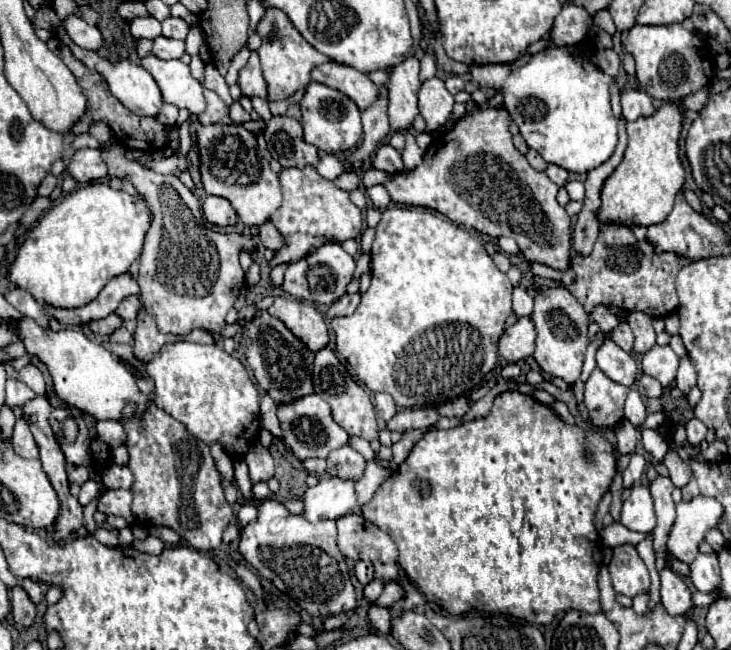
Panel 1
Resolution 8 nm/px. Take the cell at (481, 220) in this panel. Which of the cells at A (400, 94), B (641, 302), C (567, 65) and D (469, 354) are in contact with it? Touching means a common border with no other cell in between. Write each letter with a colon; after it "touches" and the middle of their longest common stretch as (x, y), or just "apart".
A: apart
B: touches (552, 266)
C: touches (508, 112)
D: touches (437, 212)

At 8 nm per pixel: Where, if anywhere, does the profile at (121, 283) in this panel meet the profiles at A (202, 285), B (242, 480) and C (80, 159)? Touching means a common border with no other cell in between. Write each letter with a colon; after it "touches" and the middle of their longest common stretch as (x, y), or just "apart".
A: touches (139, 285)
B: apart
C: apart

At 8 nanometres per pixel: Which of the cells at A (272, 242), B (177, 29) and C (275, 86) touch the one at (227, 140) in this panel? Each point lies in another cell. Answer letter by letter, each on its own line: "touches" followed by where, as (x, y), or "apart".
A: touches (261, 223)
B: apart
C: apart

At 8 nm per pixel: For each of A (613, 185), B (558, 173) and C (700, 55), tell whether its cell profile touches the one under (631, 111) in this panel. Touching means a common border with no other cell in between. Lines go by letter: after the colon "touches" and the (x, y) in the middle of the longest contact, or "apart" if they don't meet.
A: touches (642, 116)
B: apart
C: touches (648, 94)

